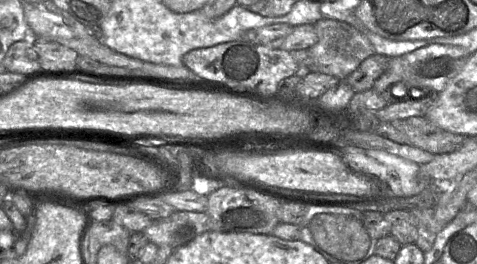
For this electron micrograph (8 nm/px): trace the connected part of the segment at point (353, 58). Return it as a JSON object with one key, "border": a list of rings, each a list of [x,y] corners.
{"border":[[[322,18],[314,23],[318,41],[308,48],[309,71],[328,74],[344,81],[375,49],[366,35],[343,21]]]}

